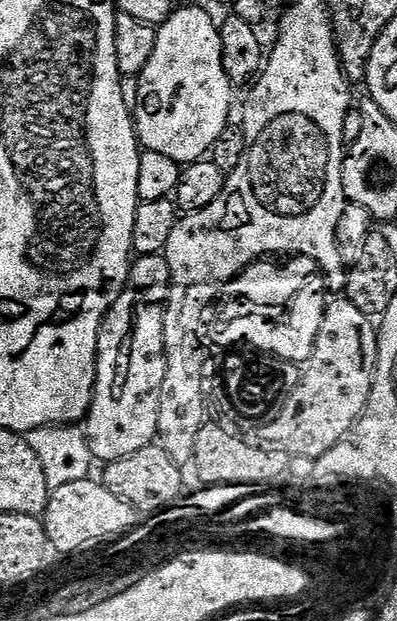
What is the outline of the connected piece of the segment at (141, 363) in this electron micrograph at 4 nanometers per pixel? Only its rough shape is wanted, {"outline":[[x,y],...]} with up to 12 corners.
{"outline":[[137,256],[97,335],[94,461],[154,443],[171,270]]}

